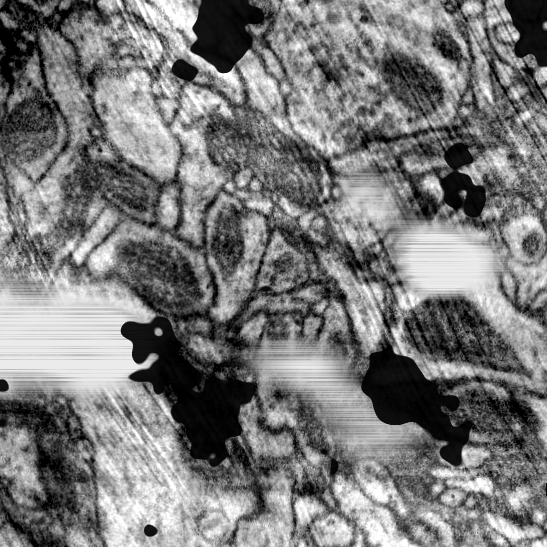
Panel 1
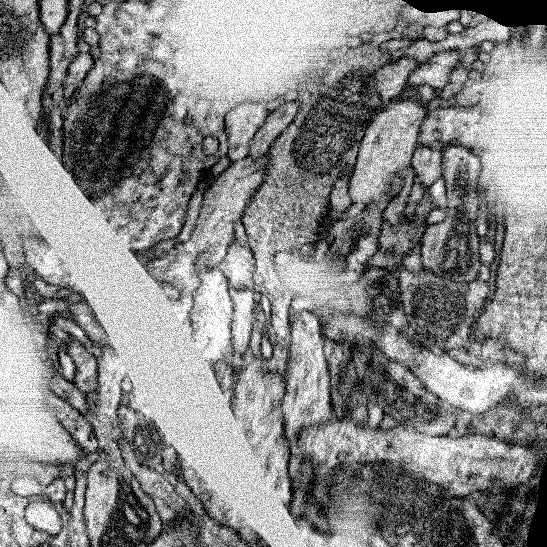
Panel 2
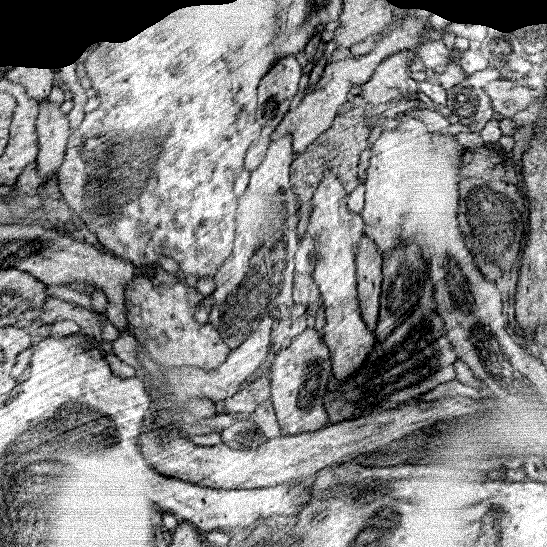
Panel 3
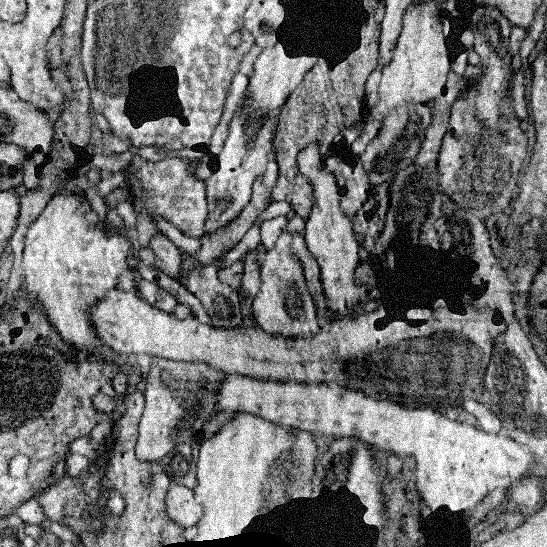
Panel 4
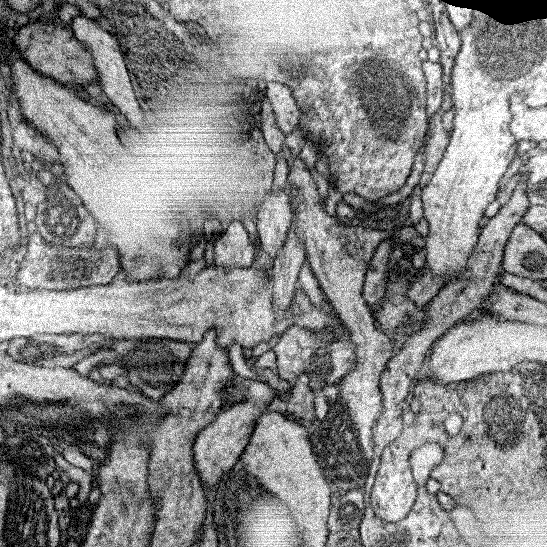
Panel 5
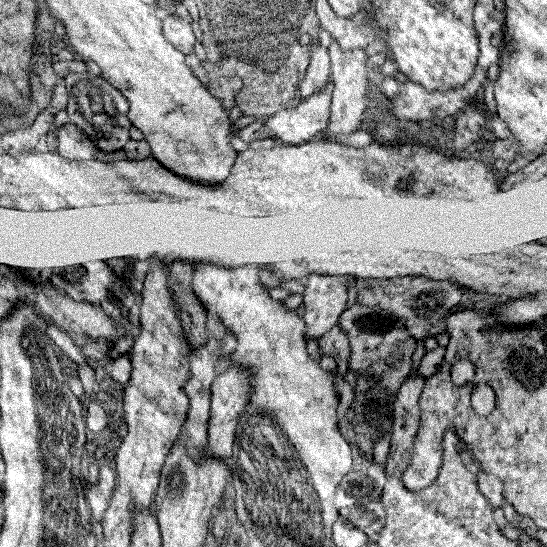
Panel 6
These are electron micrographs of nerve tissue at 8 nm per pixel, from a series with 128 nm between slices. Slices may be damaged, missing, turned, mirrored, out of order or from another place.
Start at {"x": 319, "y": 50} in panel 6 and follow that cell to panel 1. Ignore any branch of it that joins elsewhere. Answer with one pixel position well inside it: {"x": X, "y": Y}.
{"x": 365, "y": 303}

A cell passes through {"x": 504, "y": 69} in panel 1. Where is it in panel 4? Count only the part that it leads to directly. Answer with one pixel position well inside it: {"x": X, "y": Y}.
{"x": 53, "y": 46}

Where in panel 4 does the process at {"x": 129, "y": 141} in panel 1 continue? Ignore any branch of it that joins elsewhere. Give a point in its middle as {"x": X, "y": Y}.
{"x": 416, "y": 75}

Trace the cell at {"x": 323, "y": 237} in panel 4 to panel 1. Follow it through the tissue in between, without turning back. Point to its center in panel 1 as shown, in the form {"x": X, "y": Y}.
{"x": 208, "y": 128}

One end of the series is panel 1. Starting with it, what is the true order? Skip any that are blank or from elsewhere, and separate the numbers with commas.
1, 3, 4, 2, 5, 6

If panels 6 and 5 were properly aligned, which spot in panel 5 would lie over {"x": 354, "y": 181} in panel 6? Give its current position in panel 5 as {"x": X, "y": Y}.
{"x": 305, "y": 294}

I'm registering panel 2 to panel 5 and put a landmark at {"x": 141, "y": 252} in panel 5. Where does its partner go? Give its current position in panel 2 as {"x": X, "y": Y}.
{"x": 373, "y": 286}

